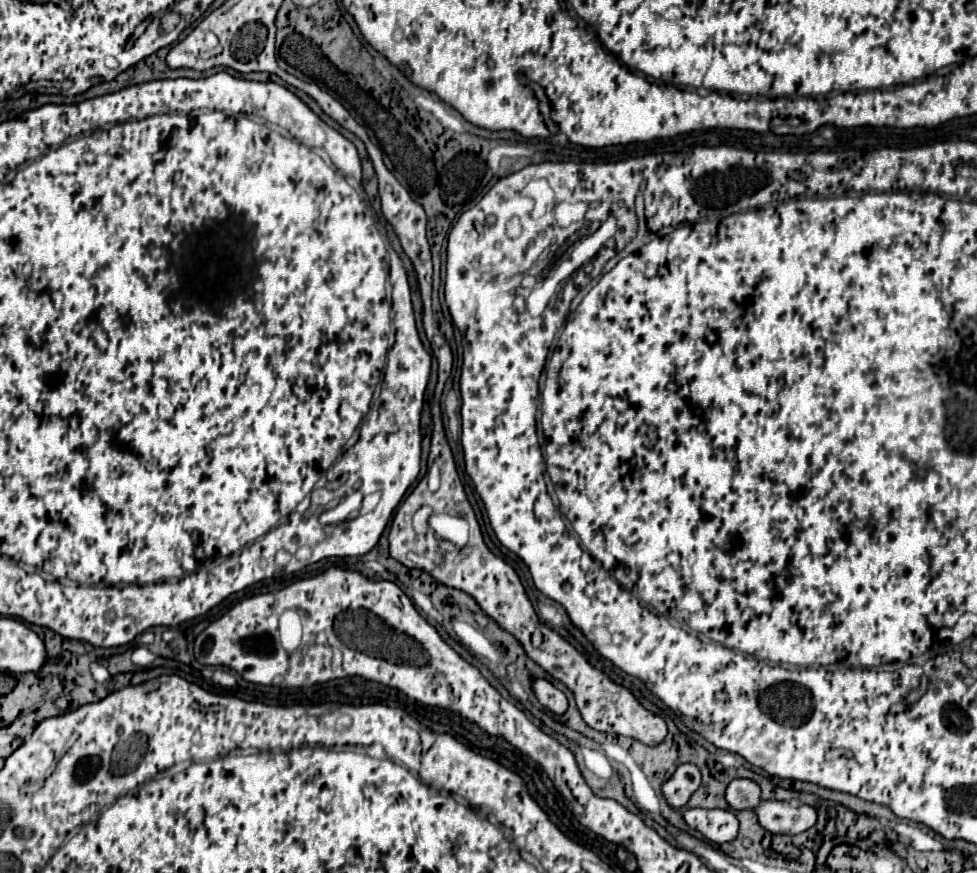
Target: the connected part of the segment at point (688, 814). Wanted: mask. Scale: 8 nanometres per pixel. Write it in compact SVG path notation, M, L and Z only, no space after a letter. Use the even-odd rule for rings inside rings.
M693 808L693 810L685 810L683 818L691 828L699 830L707 840L717 842L717 844L731 842L739 830L739 822L735 814L729 810Z

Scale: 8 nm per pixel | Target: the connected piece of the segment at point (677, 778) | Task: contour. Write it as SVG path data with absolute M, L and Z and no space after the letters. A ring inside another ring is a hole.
M685 764L675 770L673 780L663 784L663 794L673 808L683 808L701 782L702 774L697 766Z

